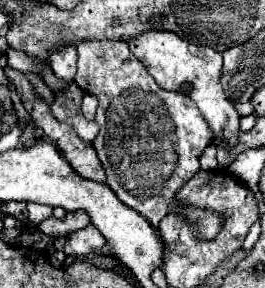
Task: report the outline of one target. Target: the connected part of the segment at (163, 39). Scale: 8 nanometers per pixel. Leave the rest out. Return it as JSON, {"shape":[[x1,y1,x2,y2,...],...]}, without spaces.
{"shape":[[147,30,143,36,137,36,129,40,131,52,145,64,149,74,155,78,155,82,165,88,179,92,185,84,189,84,187,96,197,104,201,114,205,116,211,132,213,142,219,146,221,142,227,142,229,148,235,148,239,144,239,112,235,110,235,104,225,96,221,86,221,74,223,74,223,60,221,54,207,46,195,46,183,38,179,38,173,32,165,30]]}

